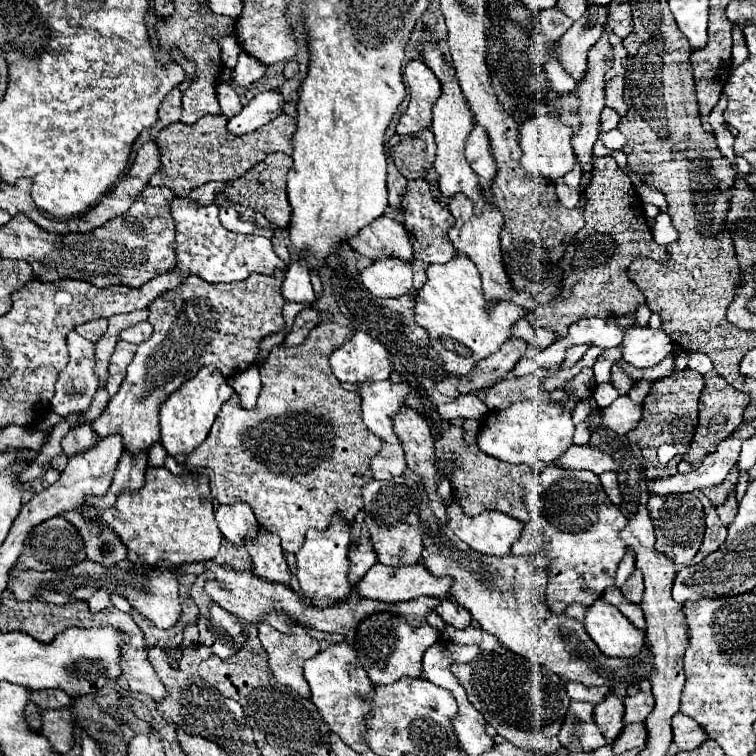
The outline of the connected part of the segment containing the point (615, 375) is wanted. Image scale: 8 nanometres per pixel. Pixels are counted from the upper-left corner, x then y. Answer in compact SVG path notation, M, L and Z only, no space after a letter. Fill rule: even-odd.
M614 364L614 366L612 366L612 384L614 384L614 388L616 388L620 394L628 394L628 390L634 386L634 380L628 378L628 376L620 370L618 364Z

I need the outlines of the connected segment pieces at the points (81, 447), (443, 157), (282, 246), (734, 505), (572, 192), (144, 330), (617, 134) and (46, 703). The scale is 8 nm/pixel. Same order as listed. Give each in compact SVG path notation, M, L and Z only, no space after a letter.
M82 424L78 428L72 428L64 440L62 440L62 450L66 454L66 458L70 458L72 454L82 454L84 450L90 450L96 442L96 434L90 428L90 424Z
M432 40L432 42L424 42L420 44L420 56L422 60L426 62L426 66L436 74L436 78L440 80L440 86L442 86L442 96L438 98L438 102L434 104L434 120L432 120L432 126L430 130L434 132L436 136L436 160L434 160L434 170L438 174L438 184L440 184L440 192L450 198L454 196L456 192L462 192L466 194L470 200L474 200L476 208L480 210L484 206L482 198L480 198L480 178L476 176L476 172L468 166L468 160L464 156L464 146L466 146L466 138L468 134L472 132L472 126L474 126L474 114L468 106L468 100L464 98L462 94L462 88L458 84L458 78L456 78L456 70L454 66L448 62L448 58L444 56L444 52L438 48L438 40Z
M274 230L272 244L274 244L274 252L278 254L278 258L280 258L280 260L288 260L288 262L290 262L290 252L288 252L286 240L284 240L284 236L282 236L282 232L280 232L280 230Z
M732 488L726 502L722 506L718 506L718 516L724 520L724 524L730 524L738 512L738 500L734 496L736 496L736 488Z
M558 178L554 184L556 184L556 192L558 192L560 202L562 202L566 208L574 208L574 206L578 204L578 200L580 200L580 188L570 188L570 186L566 186L562 178Z
M140 322L140 324L134 324L134 326L130 326L130 328L120 332L120 338L126 340L126 342L132 342L132 344L146 342L150 336L152 336L150 322Z
M610 130L610 132L604 132L600 136L600 140L604 142L606 148L612 148L612 150L622 150L626 146L626 138L620 130Z
M62 690L32 692L32 700L42 709L70 708L72 706L72 698Z

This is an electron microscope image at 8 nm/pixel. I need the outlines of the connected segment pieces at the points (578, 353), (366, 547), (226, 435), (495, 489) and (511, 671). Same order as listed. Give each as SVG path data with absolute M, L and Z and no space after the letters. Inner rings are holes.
M572 346L570 350L568 350L568 354L566 354L566 360L564 360L564 364L562 364L562 368L570 368L570 366L574 366L580 358L582 358L582 354L588 350L588 346Z
M358 538L358 542L352 544L348 550L348 560L350 560L348 580L350 580L350 584L356 584L370 570L370 566L376 564L376 554L374 554L372 542L368 538Z
M320 322L302 344L272 346L266 364L260 366L262 390L256 406L244 410L238 406L236 396L224 402L206 442L202 442L185 463L191 472L194 468L210 468L214 474L228 474L228 482L232 482L232 502L246 502L254 510L260 528L280 536L284 552L298 552L304 544L306 530L324 530L334 512L342 512L348 522L354 522L354 516L362 510L362 486L372 480L370 460L382 450L380 438L374 436L360 418L362 398L356 392L342 390L328 364L332 350L346 342L346 332L352 336L348 326Z
M412 388L412 394L408 396L408 404L416 410L426 408L426 412L434 420L434 434L438 430L444 430L442 436L436 436L436 470L440 472L440 476L450 478L452 496L460 502L460 506L464 508L466 514L476 516L482 510L500 510L512 518L518 518L522 524L526 524L530 520L526 496L532 490L542 490L538 474L530 466L508 464L498 458L490 458L490 456L482 454L476 444L464 446L464 442L462 442L464 428L456 428L456 426L450 426L446 420L440 420L432 408L432 402L428 400L428 396L424 392L418 392L416 388Z
M504 646L494 652L480 652L468 664L454 664L452 672L464 686L470 704L502 738L542 754L554 754L560 748L556 734L570 706L570 698L560 676L552 674L544 666L536 666L526 658L520 658L518 654L512 654Z

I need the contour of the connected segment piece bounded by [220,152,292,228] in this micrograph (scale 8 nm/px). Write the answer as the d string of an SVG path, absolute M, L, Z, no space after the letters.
M282 152L268 154L264 162L252 166L242 178L228 182L230 186L220 196L224 196L230 204L242 204L264 214L264 218L272 224L272 228L286 228L290 224L290 204L286 196L286 174L290 168L292 168L292 158L288 154Z

